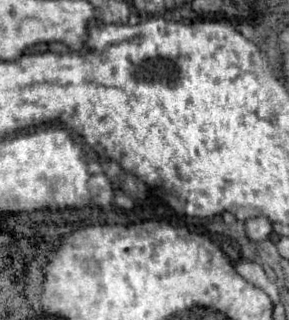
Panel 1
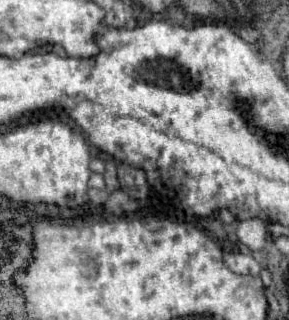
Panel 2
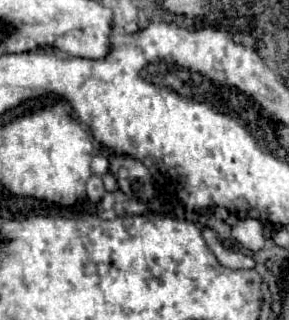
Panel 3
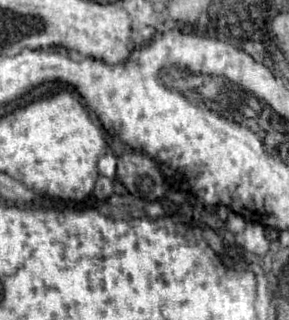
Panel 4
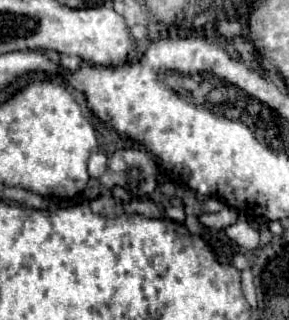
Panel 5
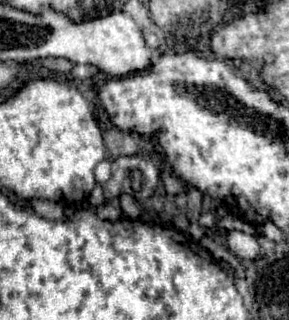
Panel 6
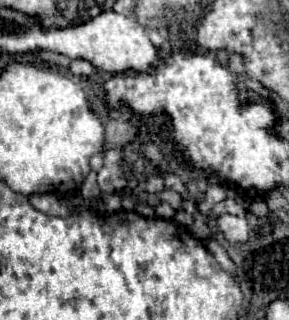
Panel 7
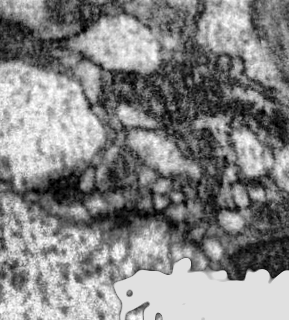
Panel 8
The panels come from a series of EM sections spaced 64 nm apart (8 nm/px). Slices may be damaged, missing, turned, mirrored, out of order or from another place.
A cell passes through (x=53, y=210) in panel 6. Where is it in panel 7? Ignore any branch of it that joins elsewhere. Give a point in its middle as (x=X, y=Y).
(x=46, y=204)

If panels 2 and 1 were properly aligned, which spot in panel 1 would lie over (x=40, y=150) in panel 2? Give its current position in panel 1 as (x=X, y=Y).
(x=41, y=151)

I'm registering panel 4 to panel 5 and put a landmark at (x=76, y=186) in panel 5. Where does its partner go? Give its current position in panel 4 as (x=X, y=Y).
(x=84, y=186)

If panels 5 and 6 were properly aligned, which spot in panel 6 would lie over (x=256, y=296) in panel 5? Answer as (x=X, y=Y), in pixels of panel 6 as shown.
(x=258, y=306)

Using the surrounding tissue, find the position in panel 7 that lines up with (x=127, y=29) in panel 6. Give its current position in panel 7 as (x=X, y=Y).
(x=119, y=25)

